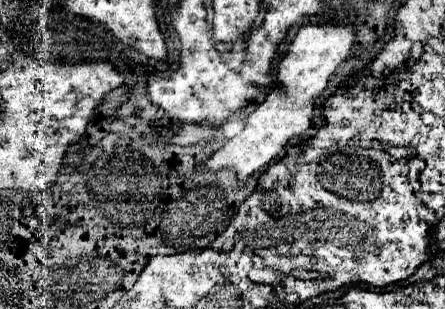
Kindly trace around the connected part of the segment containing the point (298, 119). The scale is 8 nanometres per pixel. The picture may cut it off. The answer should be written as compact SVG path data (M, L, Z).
M304 24L298 28L294 40L288 46L288 52L276 64L276 86L268 92L264 102L248 116L244 130L224 144L208 160L208 168L234 168L238 180L248 180L254 170L268 166L280 156L288 140L310 128L310 116L314 110L314 100L322 96L328 78L334 70L348 58L350 46L356 36L356 26L348 24Z

